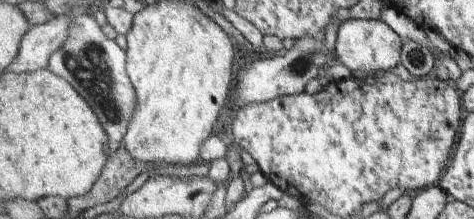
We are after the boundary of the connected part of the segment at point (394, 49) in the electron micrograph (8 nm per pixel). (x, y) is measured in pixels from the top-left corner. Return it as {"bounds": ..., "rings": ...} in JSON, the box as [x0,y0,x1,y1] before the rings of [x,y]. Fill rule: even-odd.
{"bounds":[336,18,404,74],"rings":[[[365,18],[349,19],[339,26],[336,43],[336,62],[342,63],[351,71],[364,71],[368,74],[375,71],[394,69],[402,62],[404,40],[386,21],[368,20]]]}

